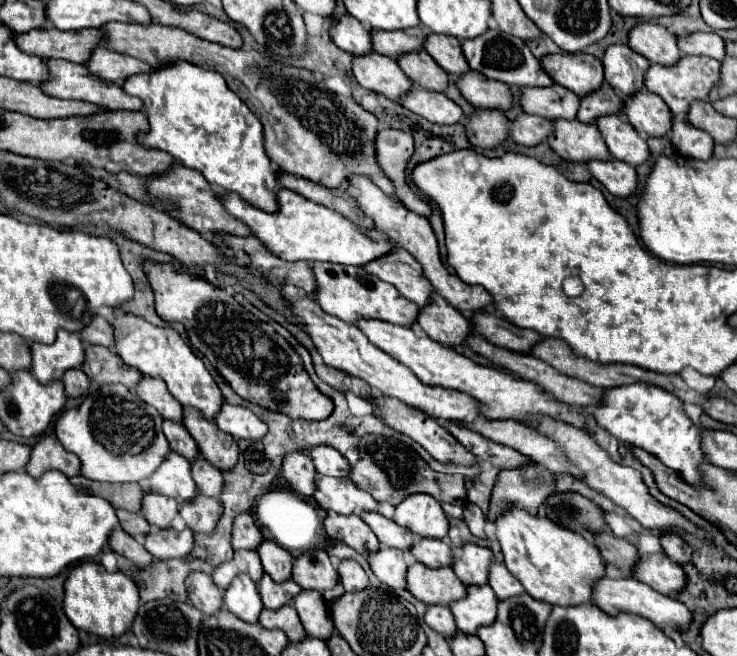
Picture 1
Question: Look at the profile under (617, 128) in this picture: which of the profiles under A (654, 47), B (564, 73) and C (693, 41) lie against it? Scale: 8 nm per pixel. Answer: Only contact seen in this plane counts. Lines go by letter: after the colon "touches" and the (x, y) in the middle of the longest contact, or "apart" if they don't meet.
A: apart
B: apart
C: apart

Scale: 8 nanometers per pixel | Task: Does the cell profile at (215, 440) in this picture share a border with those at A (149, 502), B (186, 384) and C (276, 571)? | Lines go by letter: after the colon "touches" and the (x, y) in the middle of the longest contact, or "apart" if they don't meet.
A: apart
B: touches (199, 412)
C: apart

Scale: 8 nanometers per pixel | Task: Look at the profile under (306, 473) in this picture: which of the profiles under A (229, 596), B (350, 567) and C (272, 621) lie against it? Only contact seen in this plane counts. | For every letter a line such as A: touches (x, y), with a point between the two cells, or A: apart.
A: apart
B: apart
C: apart

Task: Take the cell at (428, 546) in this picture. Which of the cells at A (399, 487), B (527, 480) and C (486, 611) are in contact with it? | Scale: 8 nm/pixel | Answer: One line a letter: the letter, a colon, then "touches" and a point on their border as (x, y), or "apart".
A: apart
B: apart
C: apart

